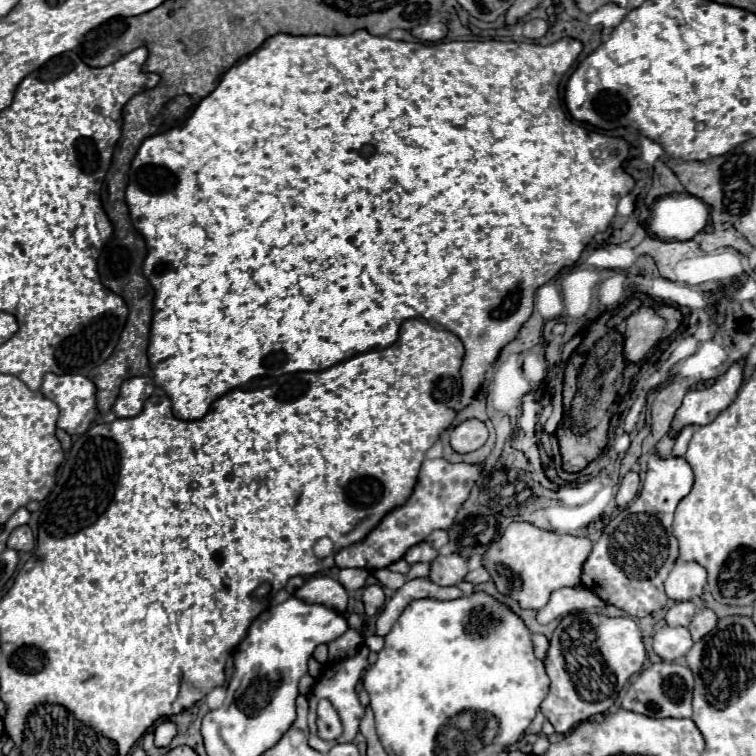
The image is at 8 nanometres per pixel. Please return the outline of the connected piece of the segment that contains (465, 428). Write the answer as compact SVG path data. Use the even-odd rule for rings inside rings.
M469 418L457 424L451 432L451 446L461 454L481 448L485 440L487 440L487 426L477 418Z

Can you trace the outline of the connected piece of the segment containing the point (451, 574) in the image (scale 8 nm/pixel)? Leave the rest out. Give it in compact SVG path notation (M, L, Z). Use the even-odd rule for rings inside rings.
M457 554L437 556L431 562L429 580L439 586L455 586L465 578L465 574L467 574L467 560L463 560L461 556Z

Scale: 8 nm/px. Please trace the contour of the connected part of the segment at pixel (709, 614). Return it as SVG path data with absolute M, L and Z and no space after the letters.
M701 608L701 610L695 614L695 618L691 620L689 632L691 632L693 640L697 642L697 640L701 640L701 636L709 634L715 626L717 626L717 616L715 616L715 612L709 610L709 608Z

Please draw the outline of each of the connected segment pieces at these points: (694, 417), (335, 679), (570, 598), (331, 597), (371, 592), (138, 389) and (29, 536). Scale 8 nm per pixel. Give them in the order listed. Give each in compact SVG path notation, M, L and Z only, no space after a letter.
M737 360L729 366L725 374L721 374L715 380L713 386L687 392L671 424L671 436L677 436L685 424L701 426L701 424L713 422L717 414L733 402L733 396L737 396L743 384L743 366L745 366L745 360Z
M363 644L355 656L343 658L343 660L337 660L337 662L329 662L329 664L321 670L321 674L319 674L313 690L311 690L311 694L309 694L309 730L311 730L309 746L315 748L317 752L327 754L329 748L333 748L333 742L325 742L325 740L321 740L321 738L317 736L315 706L317 706L317 702L319 702L321 698L327 698L327 700L333 704L333 708L337 710L339 718L341 718L343 734L339 736L337 742L339 742L339 744L341 744L341 742L353 742L353 738L357 736L357 732L359 732L359 722L361 722L361 718L363 718L363 714L365 714L365 708L361 706L361 702L359 702L359 698L357 698L355 686L357 686L357 682L359 682L359 678L361 678L361 672L367 670L367 656L369 656L369 652L371 652L371 650Z
M559 588L551 594L549 602L537 612L539 624L549 624L551 620L565 616L575 610L587 610L595 606L603 606L605 602L589 590L577 590L577 588Z
M323 574L311 576L301 588L295 590L299 600L307 604L321 604L335 612L345 612L345 606L349 602L349 594L339 582Z
M373 584L373 586L367 586L363 590L363 604L365 604L365 614L367 616L373 616L381 610L385 602L385 594L383 594L383 588L379 584Z
M147 376L141 378L129 378L121 384L121 394L111 408L111 412L117 414L117 418L133 418L141 412L143 402L153 394L153 380Z
M27 524L23 526L17 526L11 536L9 536L9 542L7 542L7 548L13 548L13 550L19 550L19 552L29 552L33 550L35 542L33 542L33 532Z

